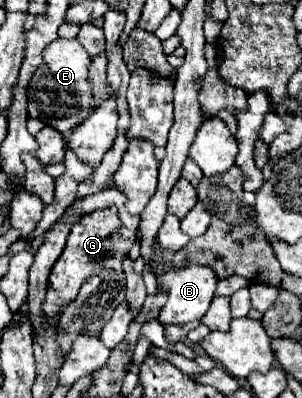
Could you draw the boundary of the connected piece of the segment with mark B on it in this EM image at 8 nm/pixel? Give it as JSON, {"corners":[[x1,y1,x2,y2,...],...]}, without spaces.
{"corners":[[209,266,171,268,169,272,157,276,159,290,169,296,169,304,163,306,163,310,159,312,159,322,161,324,185,326,187,322,199,320,207,312,207,308,209,308,209,302,211,302,213,292,215,292,215,284,217,284,217,276,215,276,215,272]]}

